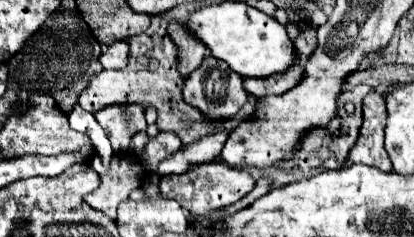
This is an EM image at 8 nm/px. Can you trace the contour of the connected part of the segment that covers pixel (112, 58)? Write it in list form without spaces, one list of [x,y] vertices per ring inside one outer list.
[[[118,40],[114,42],[112,46],[104,48],[102,56],[100,56],[100,62],[104,68],[126,68],[128,66],[128,42],[126,40]]]

